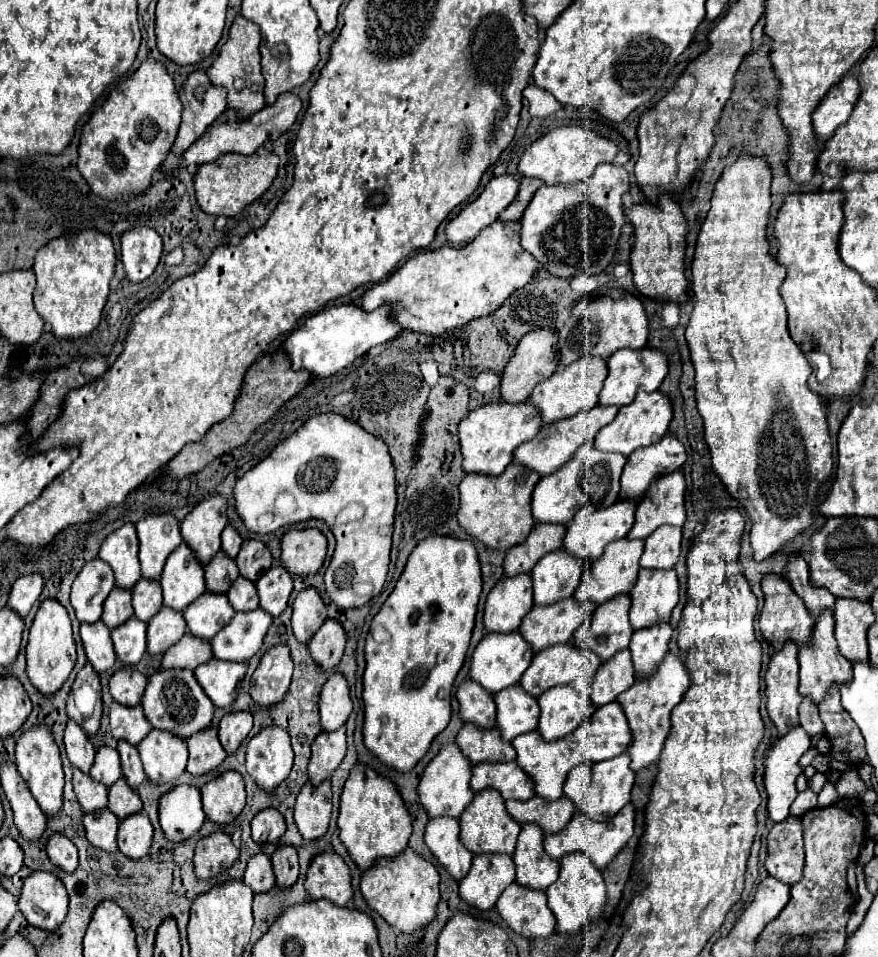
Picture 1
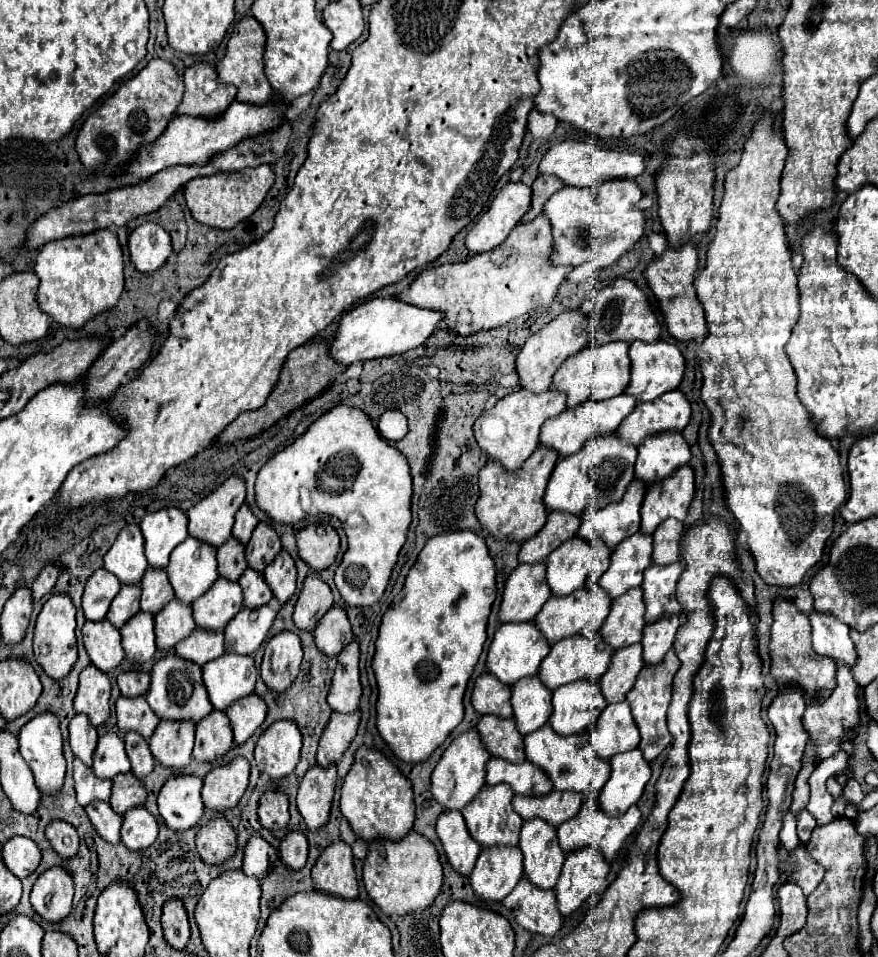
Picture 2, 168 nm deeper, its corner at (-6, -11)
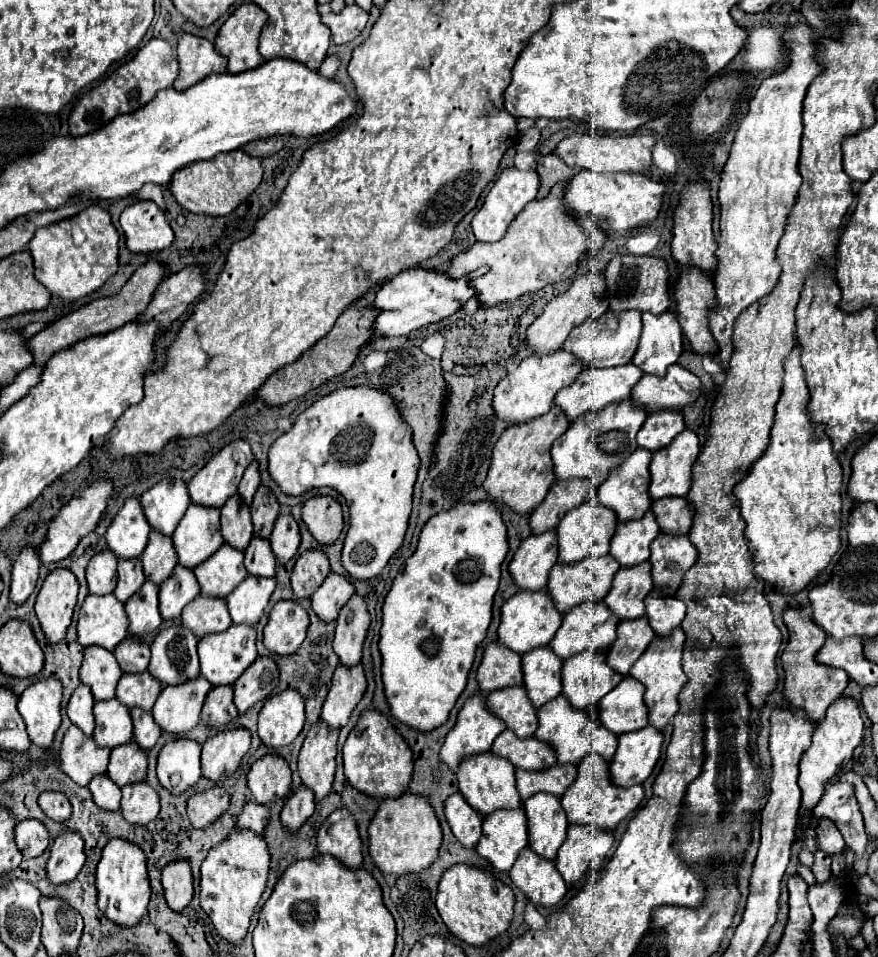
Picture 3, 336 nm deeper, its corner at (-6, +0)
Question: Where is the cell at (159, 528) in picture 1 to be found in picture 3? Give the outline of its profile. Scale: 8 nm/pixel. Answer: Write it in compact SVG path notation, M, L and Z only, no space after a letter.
M181 478L159 480L153 488L141 494L141 506L151 528L169 536L173 534L189 504L191 498L187 484Z

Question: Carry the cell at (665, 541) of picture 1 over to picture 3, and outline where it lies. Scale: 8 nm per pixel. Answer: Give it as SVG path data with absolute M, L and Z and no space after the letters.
M677 496L659 498L653 502L651 510L655 512L661 532L677 534L677 536L689 534L693 520L693 506L685 498L677 498Z

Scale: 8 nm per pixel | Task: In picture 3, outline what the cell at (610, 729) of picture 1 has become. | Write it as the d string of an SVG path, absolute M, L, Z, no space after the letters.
M623 678L601 702L599 702L599 716L607 730L613 734L633 732L645 728L647 720L647 706L643 700L645 686L635 678Z

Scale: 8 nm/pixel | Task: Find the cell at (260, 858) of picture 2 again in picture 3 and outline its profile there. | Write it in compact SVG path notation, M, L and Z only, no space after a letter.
M247 800L241 814L237 816L237 826L239 828L251 828L255 834L263 836L267 820L269 820L269 806Z

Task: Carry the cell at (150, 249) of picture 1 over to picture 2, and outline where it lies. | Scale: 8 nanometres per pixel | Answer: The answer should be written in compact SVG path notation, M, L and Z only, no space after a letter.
M139 225L129 235L129 257L139 273L157 271L171 251L171 237L159 225Z

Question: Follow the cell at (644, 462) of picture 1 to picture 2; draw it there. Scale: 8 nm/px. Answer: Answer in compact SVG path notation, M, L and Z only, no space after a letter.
M661 433L639 445L635 479L653 485L671 477L679 467L689 465L691 451L681 433Z

